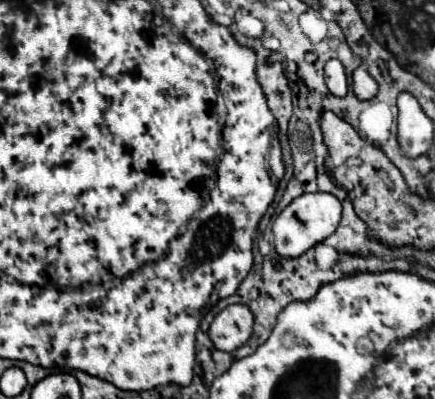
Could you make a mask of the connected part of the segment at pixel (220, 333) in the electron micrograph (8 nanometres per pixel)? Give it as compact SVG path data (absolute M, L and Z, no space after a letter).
M231 304L221 310L209 326L207 336L213 346L223 352L233 352L243 346L253 332L253 314L243 304Z

